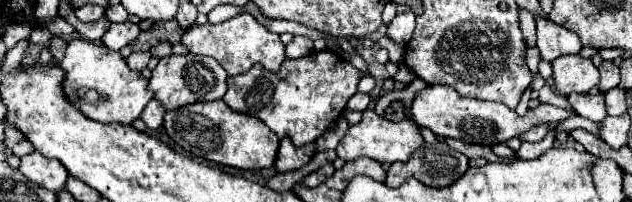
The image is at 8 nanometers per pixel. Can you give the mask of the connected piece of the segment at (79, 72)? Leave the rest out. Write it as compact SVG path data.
M72 39L68 43L64 59L60 61L60 67L66 71L64 79L66 97L86 117L100 123L132 125L132 121L140 117L144 107L154 97L152 91L148 89L148 79L142 73L132 71L118 51L110 51L104 45L96 45L84 39Z

